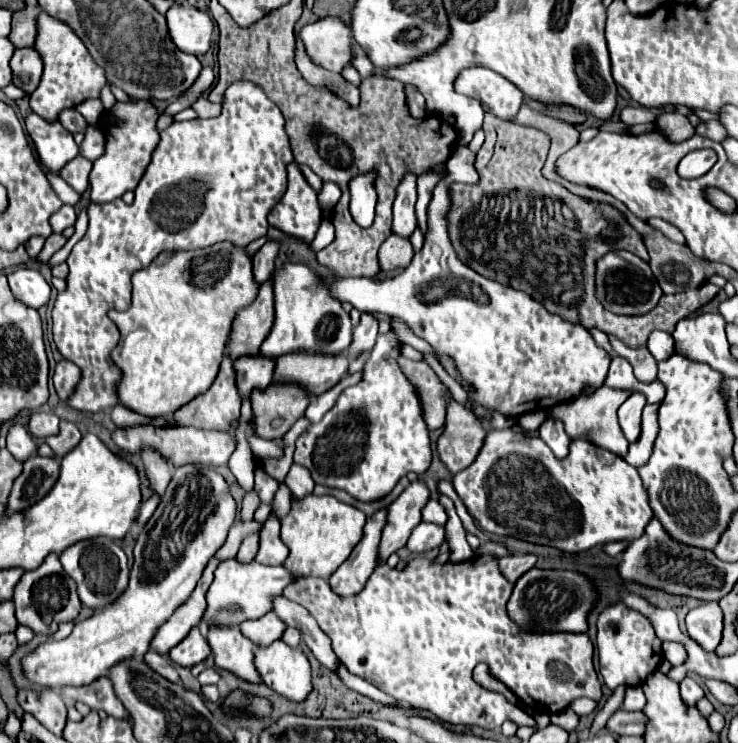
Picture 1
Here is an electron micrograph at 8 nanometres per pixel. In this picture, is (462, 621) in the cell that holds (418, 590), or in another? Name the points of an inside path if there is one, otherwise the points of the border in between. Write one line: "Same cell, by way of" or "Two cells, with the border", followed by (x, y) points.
Same cell, by way of (454, 626)

